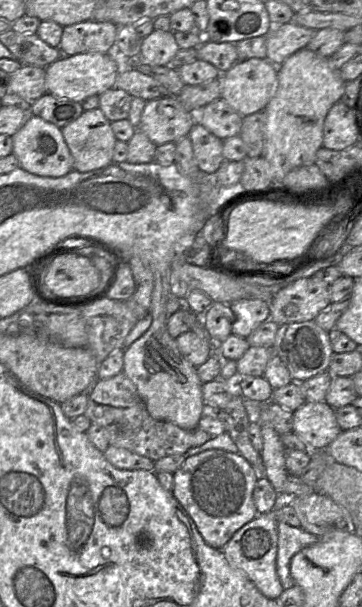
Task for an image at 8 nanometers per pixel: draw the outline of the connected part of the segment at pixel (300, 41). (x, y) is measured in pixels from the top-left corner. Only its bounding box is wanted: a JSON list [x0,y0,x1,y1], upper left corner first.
[267,22,317,66]

